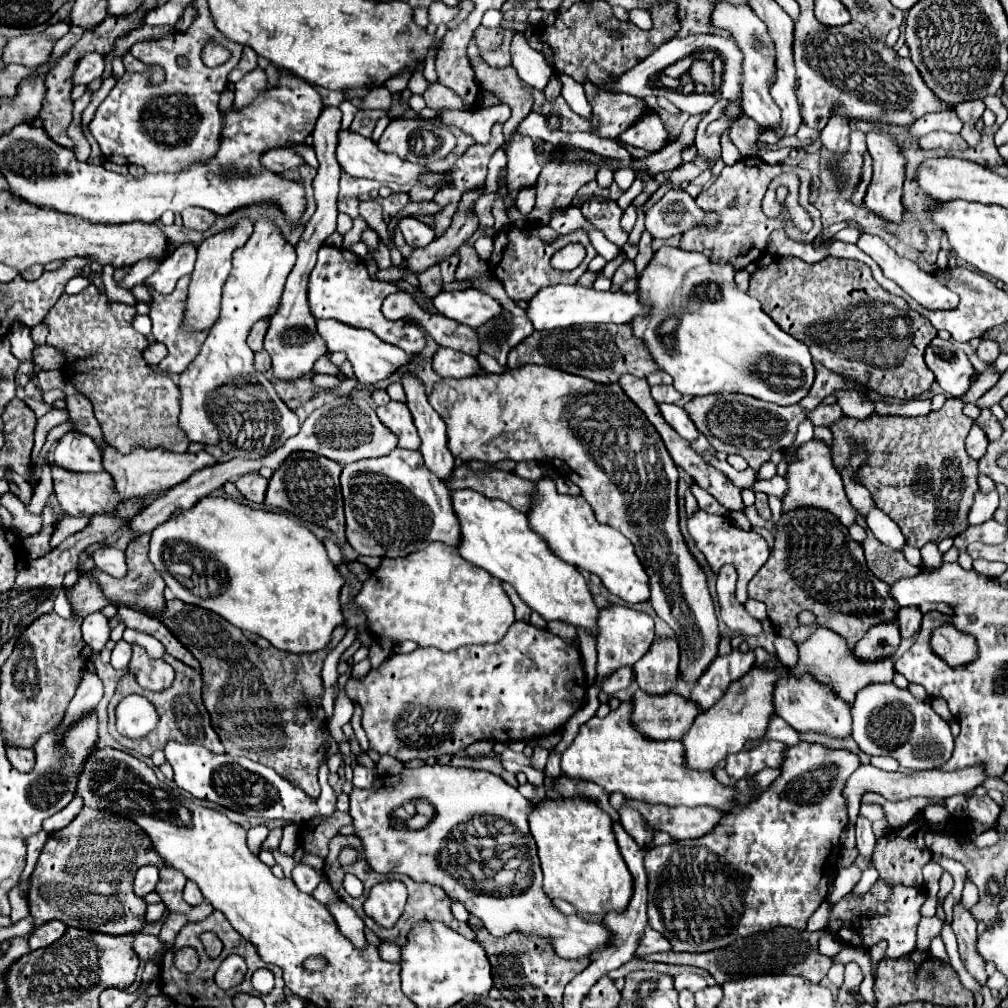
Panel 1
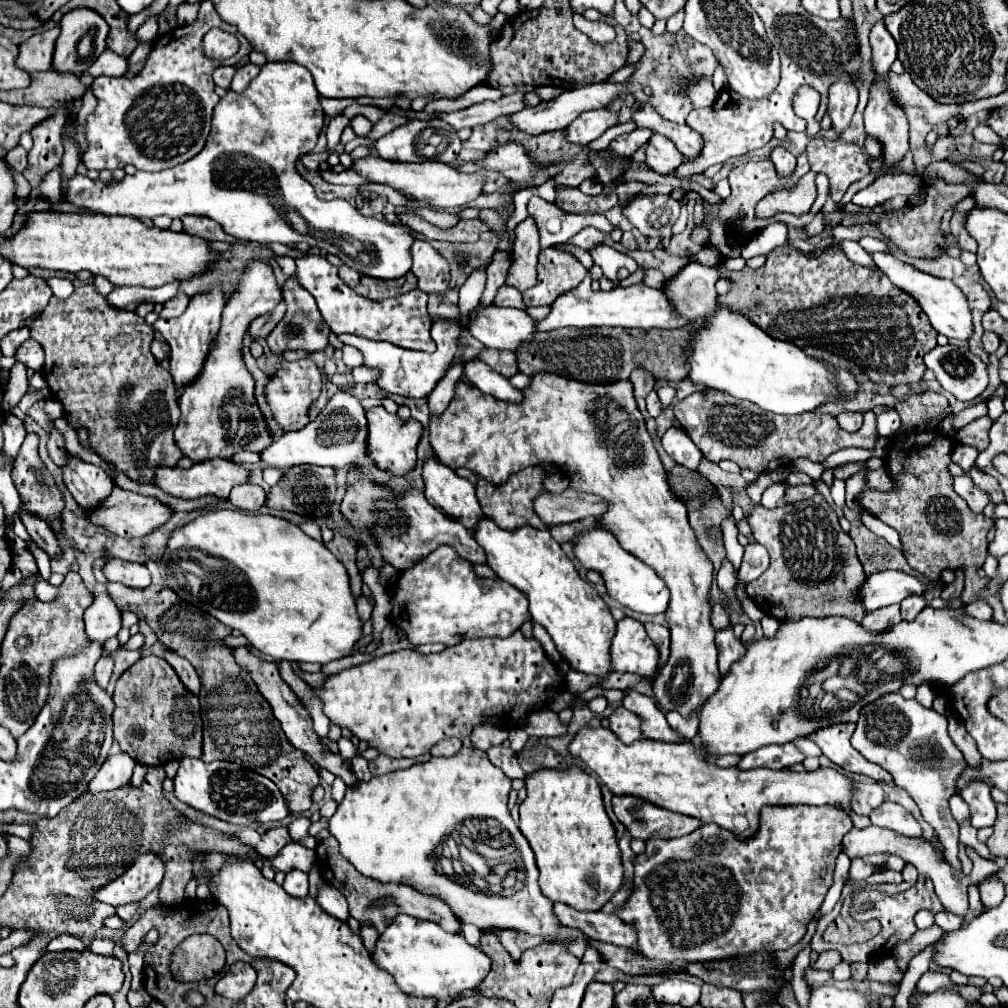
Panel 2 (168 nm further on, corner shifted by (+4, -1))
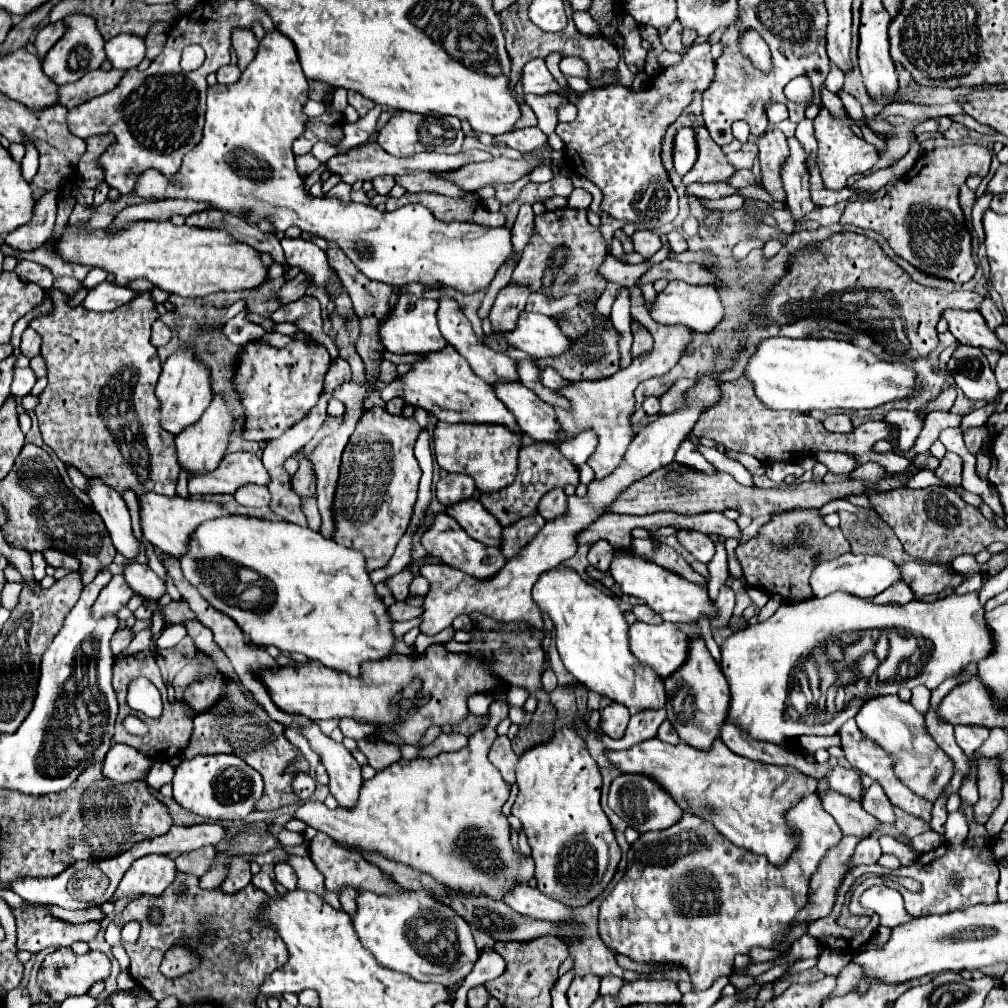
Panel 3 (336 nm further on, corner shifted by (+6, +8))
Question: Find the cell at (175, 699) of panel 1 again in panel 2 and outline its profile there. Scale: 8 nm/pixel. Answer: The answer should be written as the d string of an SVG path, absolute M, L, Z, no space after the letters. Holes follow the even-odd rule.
M141 657L131 665L115 685L113 693L113 735L123 753L143 765L165 765L181 755L203 755L203 729L199 699L181 681L175 669L161 657ZM133 729L141 729L143 735L135 735Z

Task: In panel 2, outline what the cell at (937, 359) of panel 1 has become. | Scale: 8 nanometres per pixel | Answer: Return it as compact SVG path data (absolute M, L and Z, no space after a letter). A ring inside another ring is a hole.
M967 341L933 347L925 355L925 367L931 369L941 387L959 401L975 399L989 383L985 363L969 351Z

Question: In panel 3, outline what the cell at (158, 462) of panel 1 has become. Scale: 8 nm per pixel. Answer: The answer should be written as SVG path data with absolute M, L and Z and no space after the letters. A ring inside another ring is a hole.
M249 452L227 454L217 470L207 472L205 476L189 476L189 494L233 494L245 484L263 484L271 482L259 456Z

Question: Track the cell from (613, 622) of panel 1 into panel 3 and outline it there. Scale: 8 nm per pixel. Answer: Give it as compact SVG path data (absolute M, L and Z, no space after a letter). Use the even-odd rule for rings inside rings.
M635 622L629 628L629 644L637 660L649 664L663 678L681 668L689 652L689 636L671 622L659 626Z

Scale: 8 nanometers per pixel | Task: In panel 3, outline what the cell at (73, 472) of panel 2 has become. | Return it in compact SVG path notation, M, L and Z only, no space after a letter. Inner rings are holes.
M89 478L89 498L93 502L95 512L103 518L109 536L117 548L129 562L133 562L139 554L139 542L131 528L131 516L123 498L109 486L105 486L99 478Z

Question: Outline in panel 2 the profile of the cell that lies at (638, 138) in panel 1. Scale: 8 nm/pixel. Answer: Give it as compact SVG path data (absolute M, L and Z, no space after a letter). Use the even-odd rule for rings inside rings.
M653 133L651 141L647 141L645 147L647 147L645 149L647 165L661 175L669 175L683 159L683 155L677 151L677 147L659 133Z

